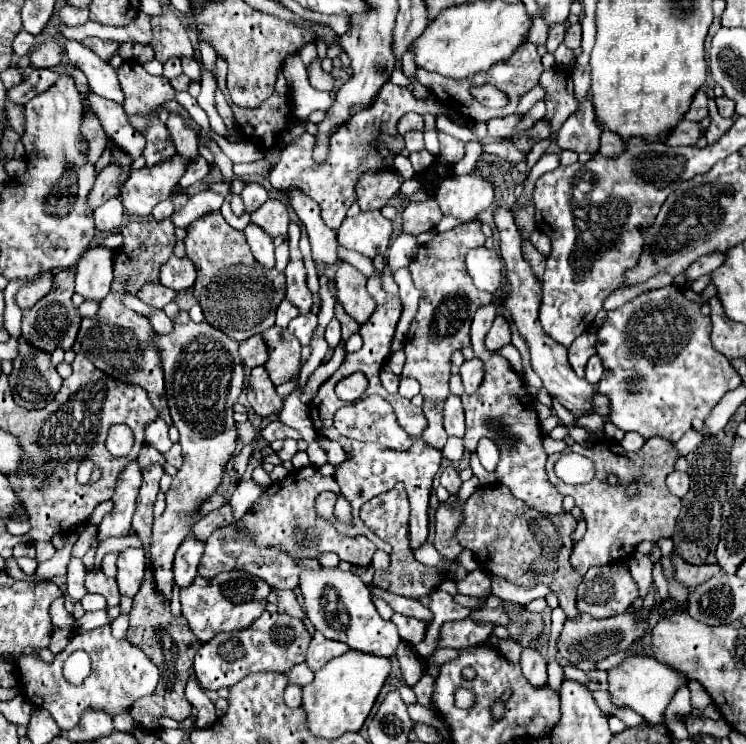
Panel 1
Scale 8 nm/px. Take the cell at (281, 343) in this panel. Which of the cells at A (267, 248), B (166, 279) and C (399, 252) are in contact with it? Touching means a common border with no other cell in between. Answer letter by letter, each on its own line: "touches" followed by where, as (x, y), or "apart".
A: apart
B: apart
C: apart

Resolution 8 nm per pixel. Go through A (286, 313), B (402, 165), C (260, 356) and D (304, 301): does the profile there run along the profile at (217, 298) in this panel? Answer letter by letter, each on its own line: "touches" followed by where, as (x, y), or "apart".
A: touches (276, 310)
B: apart
C: touches (249, 336)
D: touches (285, 283)

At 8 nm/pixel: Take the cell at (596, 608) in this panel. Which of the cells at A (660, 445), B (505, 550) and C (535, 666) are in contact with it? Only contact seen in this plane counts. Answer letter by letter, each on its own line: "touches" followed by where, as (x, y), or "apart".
A: touches (604, 564)
B: touches (576, 596)
C: apart

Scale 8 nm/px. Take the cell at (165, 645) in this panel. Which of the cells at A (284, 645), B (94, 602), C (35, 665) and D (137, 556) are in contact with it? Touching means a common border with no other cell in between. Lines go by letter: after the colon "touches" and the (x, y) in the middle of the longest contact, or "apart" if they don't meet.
A: touches (195, 656)
B: apart
C: touches (152, 662)
D: touches (141, 584)

